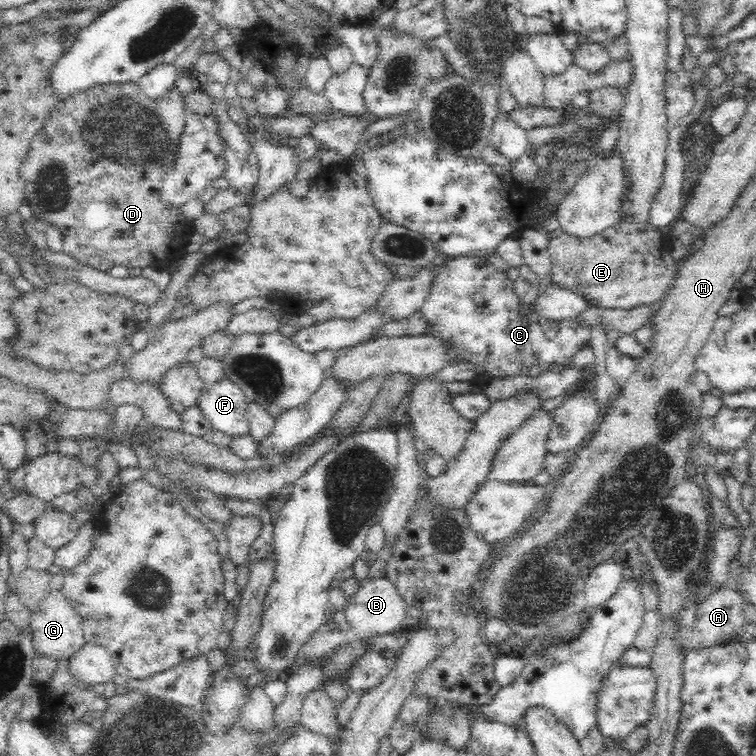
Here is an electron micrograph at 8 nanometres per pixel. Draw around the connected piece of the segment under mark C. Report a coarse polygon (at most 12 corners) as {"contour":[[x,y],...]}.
{"contour":[[486,257],[438,266],[424,334],[474,389],[566,366],[583,320],[546,320]]}

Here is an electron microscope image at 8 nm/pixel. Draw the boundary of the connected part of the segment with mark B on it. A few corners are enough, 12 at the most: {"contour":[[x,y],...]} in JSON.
{"contour":[[388,578],[361,580],[343,611],[364,641],[399,630],[406,601]]}

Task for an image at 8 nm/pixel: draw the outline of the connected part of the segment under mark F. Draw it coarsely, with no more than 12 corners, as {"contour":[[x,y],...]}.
{"contour":[[224,377],[197,406],[214,430],[252,436],[242,389]]}

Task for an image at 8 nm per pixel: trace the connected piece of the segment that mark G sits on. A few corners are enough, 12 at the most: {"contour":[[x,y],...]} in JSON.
{"contour":[[60,590],[31,613],[35,652],[68,660],[84,646],[82,617]]}

